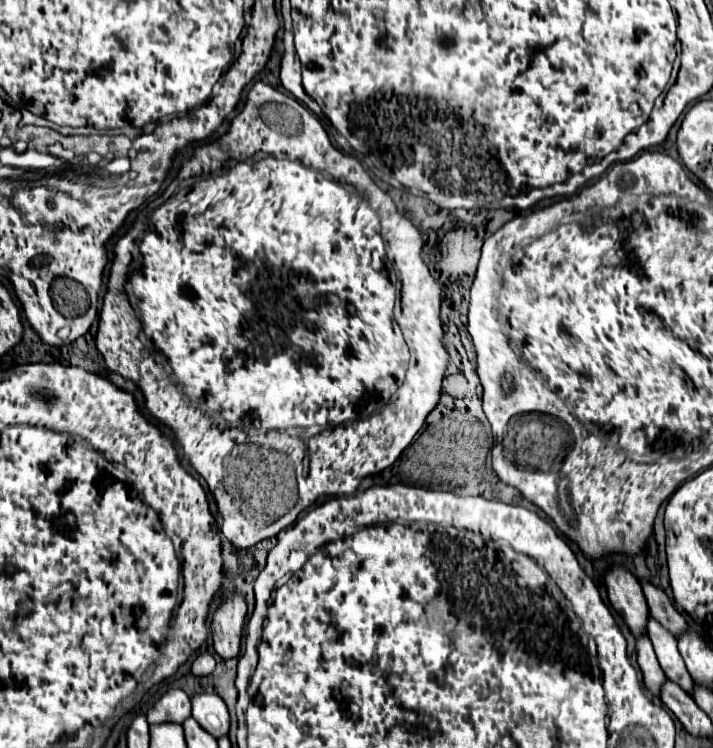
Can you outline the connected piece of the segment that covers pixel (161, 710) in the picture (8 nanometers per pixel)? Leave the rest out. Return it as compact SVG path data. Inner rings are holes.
M170 690L148 712L148 724L164 724L164 722L182 724L186 718L190 718L190 710L192 710L192 704L186 692Z

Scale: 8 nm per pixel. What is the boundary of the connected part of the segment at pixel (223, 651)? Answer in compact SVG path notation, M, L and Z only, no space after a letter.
M238 594L222 596L224 602L212 616L212 638L214 650L224 660L238 658L242 634L246 626L246 602Z

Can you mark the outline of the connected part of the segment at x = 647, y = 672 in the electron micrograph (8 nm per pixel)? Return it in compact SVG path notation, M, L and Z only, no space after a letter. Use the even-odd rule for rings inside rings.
M642 636L636 640L636 648L638 648L638 666L642 670L644 676L644 688L652 694L652 696L660 696L662 684L666 682L666 676L658 664L658 658L654 654L652 642L648 640L648 636Z

